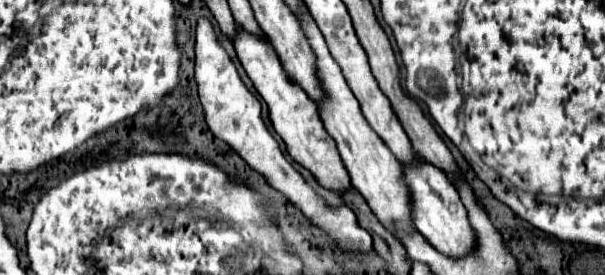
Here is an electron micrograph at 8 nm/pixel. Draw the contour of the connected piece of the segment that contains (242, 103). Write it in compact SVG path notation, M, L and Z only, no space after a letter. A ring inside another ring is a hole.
M201 16L197 20L195 54L197 54L197 60L195 60L195 80L199 84L199 96L201 96L201 104L205 108L205 120L207 120L207 126L211 128L211 132L219 140L227 142L237 154L241 154L241 158L253 170L263 174L267 178L267 182L275 190L285 194L295 206L299 206L299 210L303 210L305 216L309 216L317 226L327 230L329 236L335 238L341 248L369 252L373 248L371 234L365 228L359 226L359 220L351 212L351 208L347 208L345 204L339 206L339 208L329 208L325 204L325 200L319 198L305 184L303 176L283 156L277 140L271 136L271 132L267 130L265 122L261 120L261 104L255 100L255 96L247 90L247 86L239 78L239 72L237 72L235 64L231 62L231 58L225 52L225 48L219 44L219 40L215 36L215 30L213 30L211 22L205 16Z

